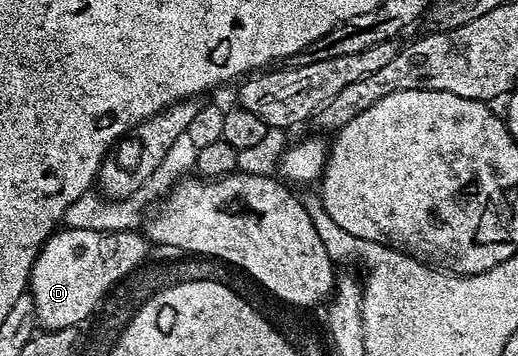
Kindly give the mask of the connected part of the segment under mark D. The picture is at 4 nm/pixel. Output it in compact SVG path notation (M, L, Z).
M137 229L106 233L55 230L30 269L28 293L34 302L37 325L46 330L64 330L78 328L85 318L93 319L110 290L147 261L146 246L147 239Z

